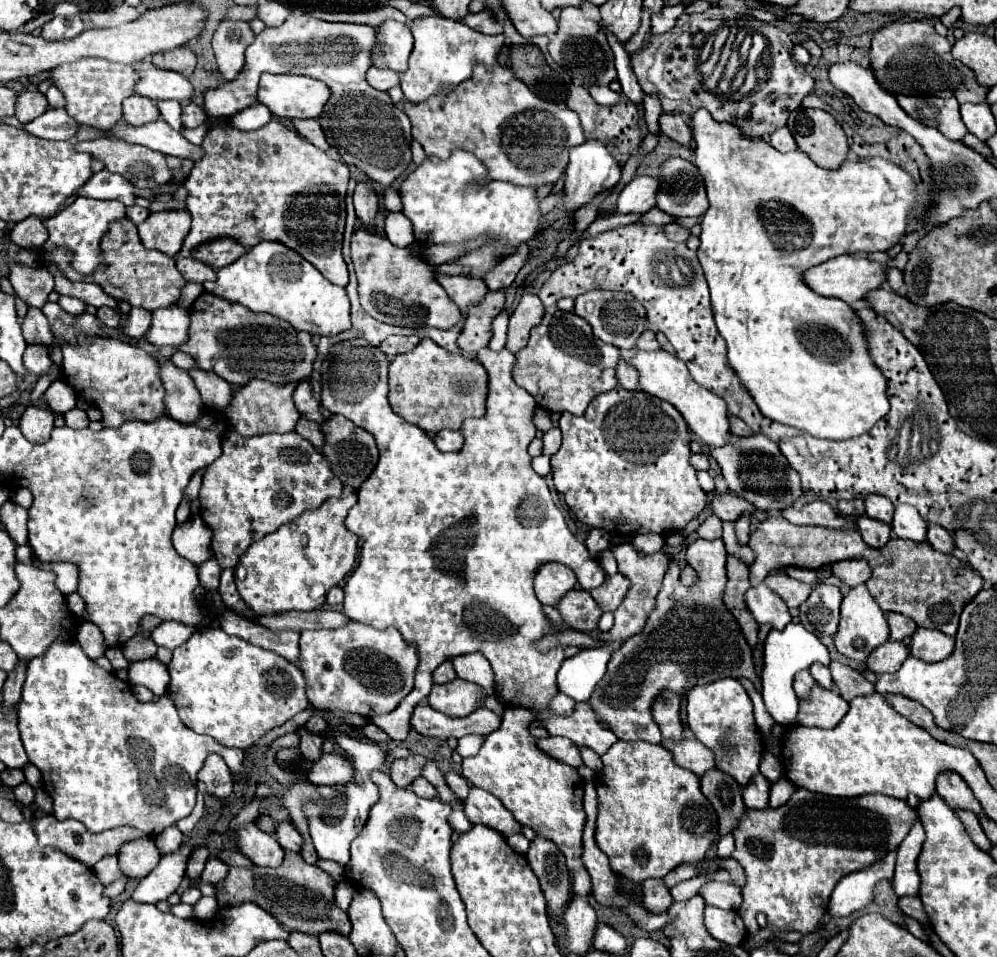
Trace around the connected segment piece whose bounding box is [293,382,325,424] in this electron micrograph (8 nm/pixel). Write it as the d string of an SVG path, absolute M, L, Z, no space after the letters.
M301 382L297 384L295 392L293 392L293 402L295 402L295 408L299 410L299 414L311 422L317 422L321 424L325 420L323 412L321 412L321 406L319 402L313 398L311 394L311 386L309 382Z

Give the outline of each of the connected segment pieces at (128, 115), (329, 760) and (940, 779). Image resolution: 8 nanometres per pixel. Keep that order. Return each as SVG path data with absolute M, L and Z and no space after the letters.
M133 94L123 100L123 120L133 126L143 126L151 120L159 120L159 110L151 98Z
M323 754L313 768L307 772L309 782L313 784L329 784L329 786L341 786L353 776L351 764L339 756L339 754Z
M941 772L937 776L937 792L953 810L963 808L971 810L973 814L981 814L981 804L975 800L973 792L957 772Z

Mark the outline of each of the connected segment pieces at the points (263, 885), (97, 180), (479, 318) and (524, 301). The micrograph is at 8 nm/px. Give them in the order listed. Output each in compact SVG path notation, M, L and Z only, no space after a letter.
M286 851L283 864L277 868L259 868L259 866L237 868L233 866L223 882L215 884L219 906L237 906L249 900L265 908L269 914L273 914L291 932L293 930L311 932L315 936L327 930L335 930L343 936L351 932L347 912L339 910L333 902L335 882L319 866L307 864L297 852Z
M101 170L97 174L91 176L91 180L87 180L87 184L83 188L79 188L79 192L75 192L75 196L71 196L71 200L67 200L67 204L59 207L59 212L65 209L69 204L73 204L73 200L77 196L85 196L85 198L97 198L97 200L119 200L125 206L131 206L135 202L135 194L133 194L135 186L129 184L127 180L123 180L123 176Z
M487 292L479 304L471 304L467 308L463 332L457 338L457 344L463 352L479 352L491 340L491 324L495 316L499 316L505 308L505 292Z
M523 294L519 306L515 308L513 316L509 318L509 334L507 334L507 350L513 354L527 346L531 328L541 324L541 318L545 314L543 302L537 294Z

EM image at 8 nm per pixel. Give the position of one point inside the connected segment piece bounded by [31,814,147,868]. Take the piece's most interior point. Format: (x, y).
(71, 837)

